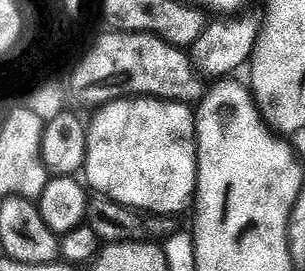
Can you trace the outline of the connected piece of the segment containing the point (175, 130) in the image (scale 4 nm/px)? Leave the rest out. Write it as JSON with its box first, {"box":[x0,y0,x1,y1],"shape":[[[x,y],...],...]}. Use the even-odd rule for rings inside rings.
{"box":[85,98,198,214],"shape":[[[123,98],[101,105],[86,133],[85,183],[139,213],[181,214],[186,203],[195,199],[198,187],[196,116],[186,106],[161,98]]]}

